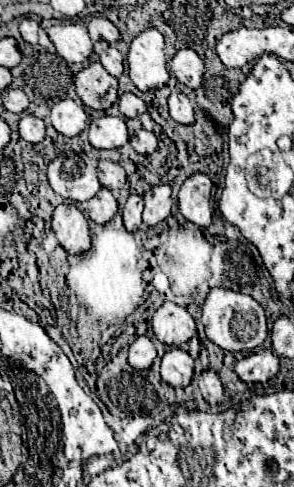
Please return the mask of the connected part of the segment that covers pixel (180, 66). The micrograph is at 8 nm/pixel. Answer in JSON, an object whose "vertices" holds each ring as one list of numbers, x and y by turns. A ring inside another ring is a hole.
{"vertices":[[185,47,185,49,179,49,173,59,171,59,171,69,175,73,175,77,191,87,191,89,197,89,201,85,201,77,203,77,203,61,201,57,191,49,191,47]]}

